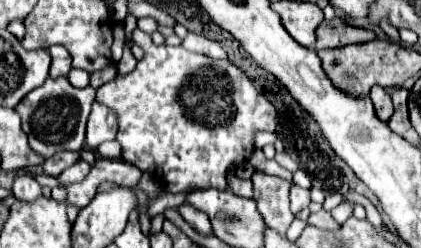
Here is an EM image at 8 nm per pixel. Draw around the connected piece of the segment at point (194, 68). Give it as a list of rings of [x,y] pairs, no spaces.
[[[140,29],[132,31],[132,43],[144,49],[144,57],[138,61],[136,69],[130,75],[118,75],[96,91],[96,101],[112,109],[118,117],[116,141],[122,147],[120,157],[144,173],[156,173],[170,193],[188,195],[208,187],[226,190],[226,171],[252,157],[254,131],[276,131],[276,107],[252,85],[248,75],[228,59],[218,61],[190,53],[184,47],[154,45],[150,35]]]

